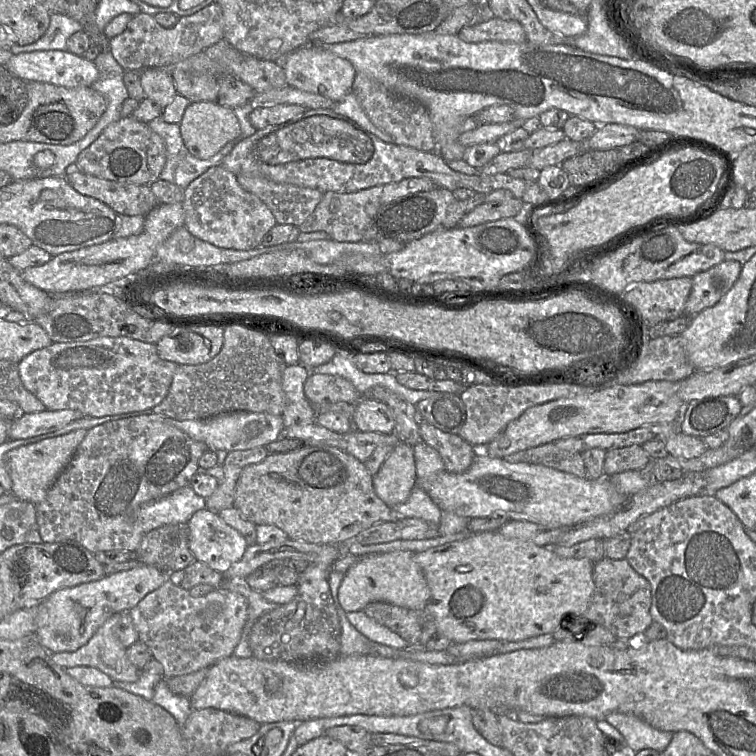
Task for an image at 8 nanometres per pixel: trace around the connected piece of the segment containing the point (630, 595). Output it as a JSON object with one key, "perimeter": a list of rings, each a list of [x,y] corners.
{"perimeter":[[[603,558],[593,567],[594,592],[582,619],[589,624],[607,628],[617,640],[628,641],[637,634],[644,634],[652,623],[650,613],[652,594],[649,581],[624,559]]]}

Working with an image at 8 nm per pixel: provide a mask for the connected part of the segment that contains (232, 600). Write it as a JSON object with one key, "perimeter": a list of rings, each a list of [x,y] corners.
{"perimeter":[[[167,580],[129,610],[128,615],[139,634],[139,642],[147,645],[154,658],[163,665],[165,679],[207,669],[217,661],[233,655],[248,618],[248,601],[242,594],[226,589],[226,584],[205,596],[196,596],[191,590]]]}

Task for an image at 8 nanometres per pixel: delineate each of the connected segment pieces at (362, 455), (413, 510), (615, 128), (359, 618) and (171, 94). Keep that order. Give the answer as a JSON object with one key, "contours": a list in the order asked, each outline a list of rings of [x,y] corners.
{"contours":[[[[357,429],[341,434],[346,443],[346,452],[365,462],[379,445],[396,446],[399,442],[395,433],[363,432]]],[[[414,487],[409,499],[393,508],[398,518],[420,518],[432,527],[438,527],[441,509],[433,502],[425,490]]],[[[607,123],[598,125],[587,139],[587,150],[620,149],[639,140],[641,130],[631,125]]],[[[363,610],[347,612],[347,618],[360,633],[375,642],[397,649],[411,646],[401,636],[369,617]]],[[[165,68],[143,69],[140,71],[140,80],[146,98],[156,102],[162,111],[177,94],[172,74]]]]}

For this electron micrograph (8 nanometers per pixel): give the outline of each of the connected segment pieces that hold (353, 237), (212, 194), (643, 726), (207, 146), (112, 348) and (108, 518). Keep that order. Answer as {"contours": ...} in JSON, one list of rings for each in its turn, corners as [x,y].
{"contours":[[[[378,185],[351,193],[328,191],[324,193],[313,213],[306,218],[298,229],[302,233],[323,231],[331,239],[338,242],[362,241],[365,231],[381,207],[383,188],[384,185]]],[[[222,164],[209,168],[188,185],[183,207],[184,226],[188,231],[220,248],[250,250],[259,247],[264,235],[277,224],[268,206],[242,188],[237,176]]],[[[613,712],[604,719],[624,737],[626,745],[634,752],[644,749],[664,751],[670,744],[673,733],[652,728],[641,719],[619,712]]],[[[191,102],[180,122],[181,136],[188,151],[205,160],[241,135],[233,109],[218,102]]],[[[99,337],[84,342],[52,343],[36,350],[18,363],[24,387],[35,395],[47,410],[79,410],[89,417],[153,409],[167,395],[179,364],[162,359],[155,344],[129,337]]],[[[153,412],[108,421],[88,430],[75,455],[52,484],[44,500],[35,504],[42,541],[75,541],[94,554],[110,550],[137,552],[145,535],[139,526],[141,506],[189,485],[200,470],[200,457],[209,450],[205,443],[189,437],[173,421]]]]}

